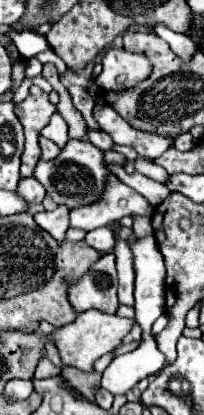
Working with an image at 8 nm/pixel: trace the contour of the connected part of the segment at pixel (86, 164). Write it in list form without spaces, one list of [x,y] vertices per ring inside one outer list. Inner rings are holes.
[[[70,139],[66,147],[60,149],[60,153],[52,161],[40,159],[34,167],[34,177],[44,185],[46,195],[68,209],[76,209],[82,205],[92,205],[102,199],[106,189],[106,179],[110,175],[110,169],[104,161],[104,153],[94,147],[90,141]]]

